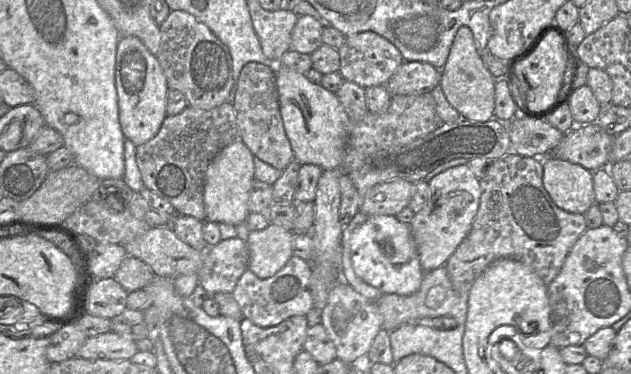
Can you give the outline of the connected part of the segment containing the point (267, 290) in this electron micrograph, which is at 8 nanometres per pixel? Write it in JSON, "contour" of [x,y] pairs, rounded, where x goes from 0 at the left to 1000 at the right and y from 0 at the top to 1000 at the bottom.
{"contour":[[[463,682],[447,719],[422,746],[409,743],[391,717],[366,786],[385,850],[415,877],[433,874],[463,845],[485,845],[493,834],[496,797],[491,778],[491,738],[491,703]]]}

